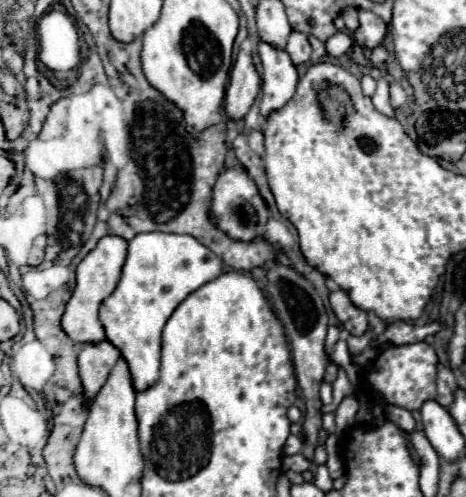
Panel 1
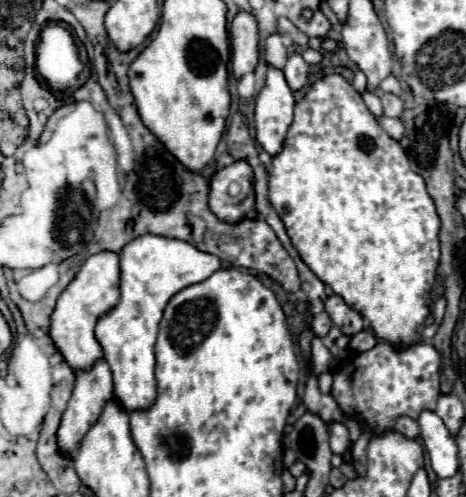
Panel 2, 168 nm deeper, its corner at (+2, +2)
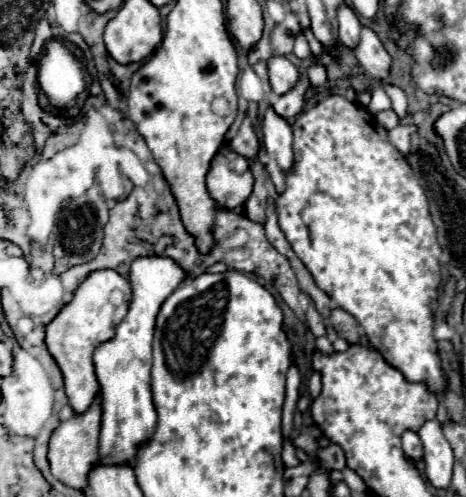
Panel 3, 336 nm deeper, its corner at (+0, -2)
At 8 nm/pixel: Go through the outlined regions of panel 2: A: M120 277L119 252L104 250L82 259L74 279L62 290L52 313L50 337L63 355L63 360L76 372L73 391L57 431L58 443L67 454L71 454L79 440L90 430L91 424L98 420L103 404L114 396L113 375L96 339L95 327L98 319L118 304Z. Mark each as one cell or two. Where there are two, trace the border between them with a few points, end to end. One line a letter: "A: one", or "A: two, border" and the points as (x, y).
A: two, border (102, 356), (88, 369), (76, 372)

